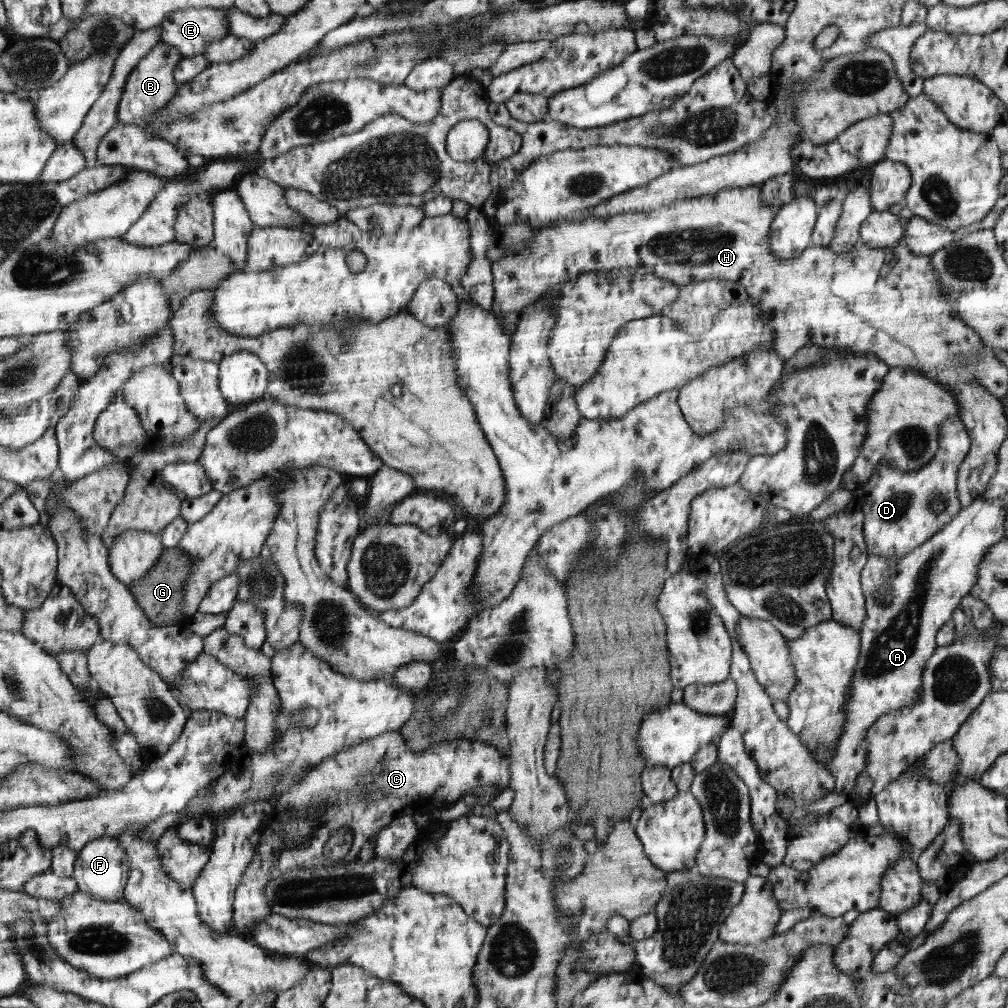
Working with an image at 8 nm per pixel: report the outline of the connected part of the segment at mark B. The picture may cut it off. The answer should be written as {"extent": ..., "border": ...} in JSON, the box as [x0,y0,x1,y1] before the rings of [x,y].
{"extent":[118,41,182,125],"border":[[[158,41],[158,44],[148,51],[148,54],[138,62],[134,70],[128,75],[118,103],[118,123],[144,125],[152,113],[167,106],[167,103],[173,100],[180,87],[180,84],[175,81],[175,68],[182,57],[175,46],[164,41]]]}

